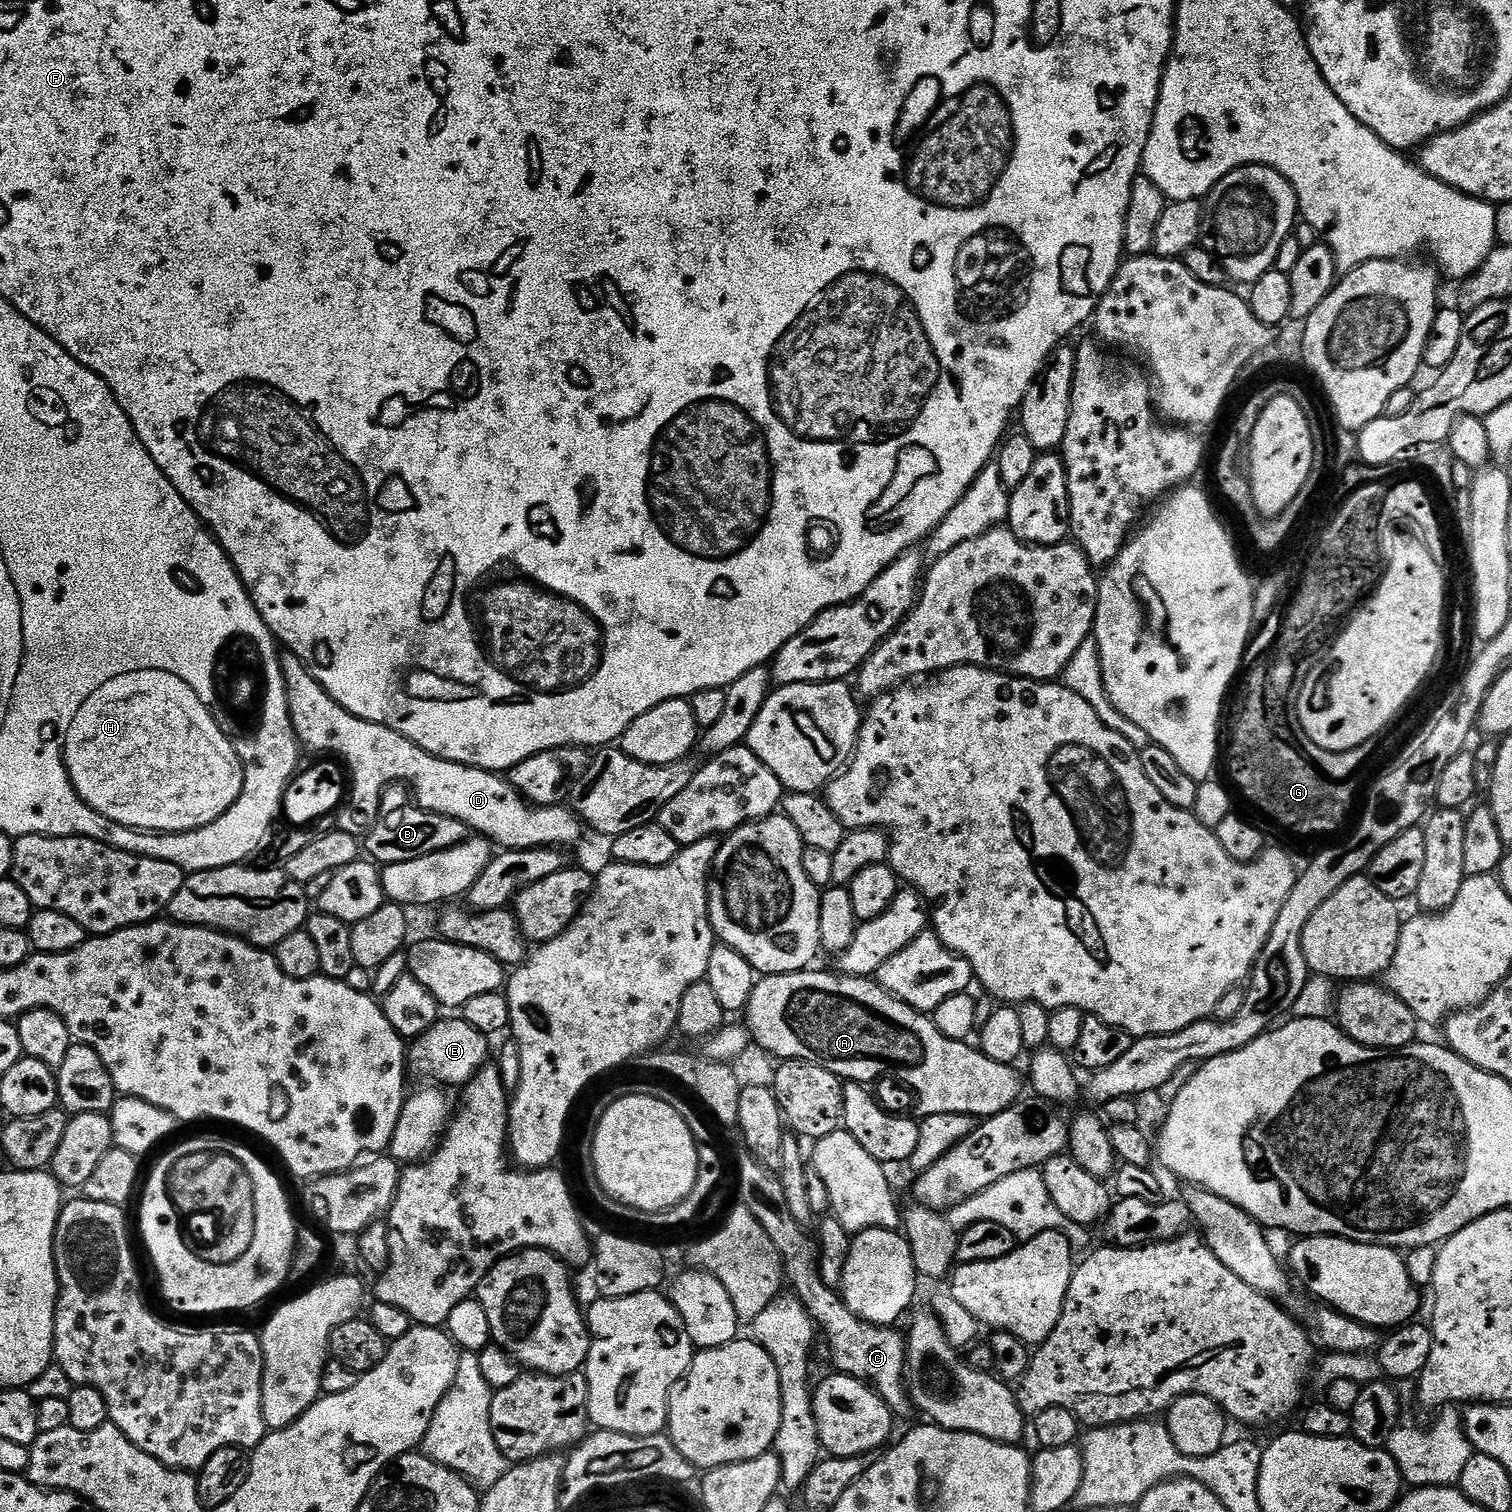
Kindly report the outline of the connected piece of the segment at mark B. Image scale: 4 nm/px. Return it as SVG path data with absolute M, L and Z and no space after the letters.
M419 806L411 807L396 808L393 812L385 811L368 833L366 852L377 865L410 862L410 858L422 858L426 854L446 850L450 846L462 843L466 838L466 829L462 822L446 818L442 814L428 812Z

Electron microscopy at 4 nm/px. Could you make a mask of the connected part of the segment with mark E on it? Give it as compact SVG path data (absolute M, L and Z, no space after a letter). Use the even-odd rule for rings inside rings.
M441 1018L436 1021L426 1034L417 1036L411 1041L408 1049L408 1070L413 1077L421 1076L421 1081L435 1082L440 1086L449 1086L448 1084L457 1084L463 1086L473 1080L480 1069L489 1063L488 1056L489 1037L483 1036L470 1022L463 1018L456 1020L447 1020Z

